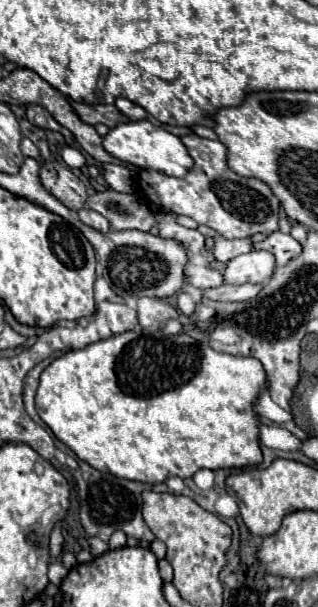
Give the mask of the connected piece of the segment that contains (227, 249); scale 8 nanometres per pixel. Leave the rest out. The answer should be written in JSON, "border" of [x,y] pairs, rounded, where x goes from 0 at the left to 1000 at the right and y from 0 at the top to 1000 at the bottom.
{"border":[[[626,371],[623,379],[635,386],[664,386],[676,392],[670,422],[695,435],[714,435],[726,425],[739,425],[752,418],[777,418],[789,412],[789,395],[783,392],[764,392],[764,395],[714,395],[714,392],[689,389],[682,382],[670,382],[664,376],[645,371]]]}

